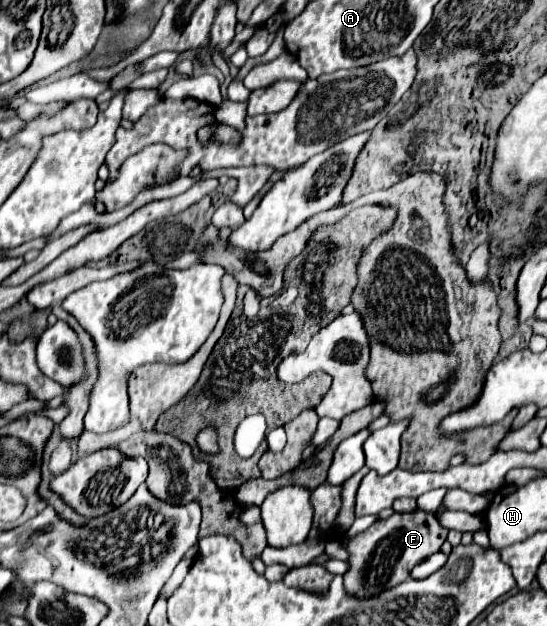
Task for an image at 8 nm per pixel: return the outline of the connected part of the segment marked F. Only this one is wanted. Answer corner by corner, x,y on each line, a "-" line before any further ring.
414,510
408,514
394,514
386,520
378,520
372,528
346,540
348,570
344,572
344,588
354,598
372,598
384,590
390,590
410,578
416,564
436,554
446,542
448,530
442,528
434,514

